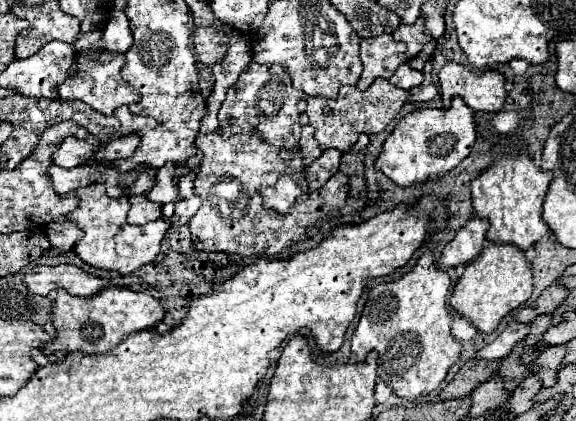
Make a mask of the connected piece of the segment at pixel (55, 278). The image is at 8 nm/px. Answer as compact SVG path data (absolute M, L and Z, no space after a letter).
M61 264L61 266L35 266L31 272L25 274L25 284L31 292L47 296L49 292L57 288L65 288L73 296L95 296L103 288L109 286L107 280L101 280L93 274L87 274L85 270Z

